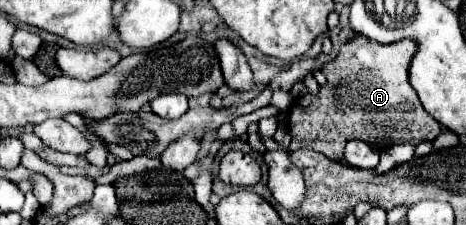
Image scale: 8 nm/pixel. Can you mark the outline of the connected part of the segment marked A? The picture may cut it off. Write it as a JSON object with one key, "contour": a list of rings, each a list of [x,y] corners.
{"contour":[[[359,35],[347,41],[337,57],[325,61],[321,67],[327,83],[315,95],[301,95],[291,107],[289,149],[313,149],[333,161],[345,163],[343,147],[351,139],[365,141],[377,151],[405,141],[417,145],[425,139],[435,139],[441,133],[441,125],[423,109],[407,77],[407,65],[413,55],[413,41],[375,45],[375,41]]]}

